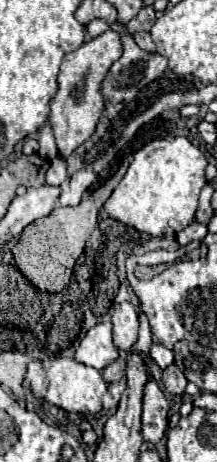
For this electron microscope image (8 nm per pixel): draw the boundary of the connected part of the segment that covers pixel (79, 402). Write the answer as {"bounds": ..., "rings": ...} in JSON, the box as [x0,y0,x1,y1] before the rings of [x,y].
{"bounds":[28,356,106,414],"rings":[[[50,356],[44,362],[30,362],[28,364],[28,380],[33,395],[44,399],[66,412],[78,414],[96,414],[102,410],[102,396],[106,394],[106,382],[102,374],[86,364],[80,364],[74,358]]]}

